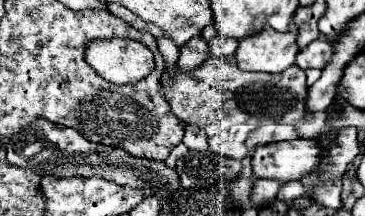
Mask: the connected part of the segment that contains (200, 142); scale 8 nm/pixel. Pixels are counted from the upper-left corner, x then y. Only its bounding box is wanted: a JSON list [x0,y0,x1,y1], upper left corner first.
[183,124,209,150]

